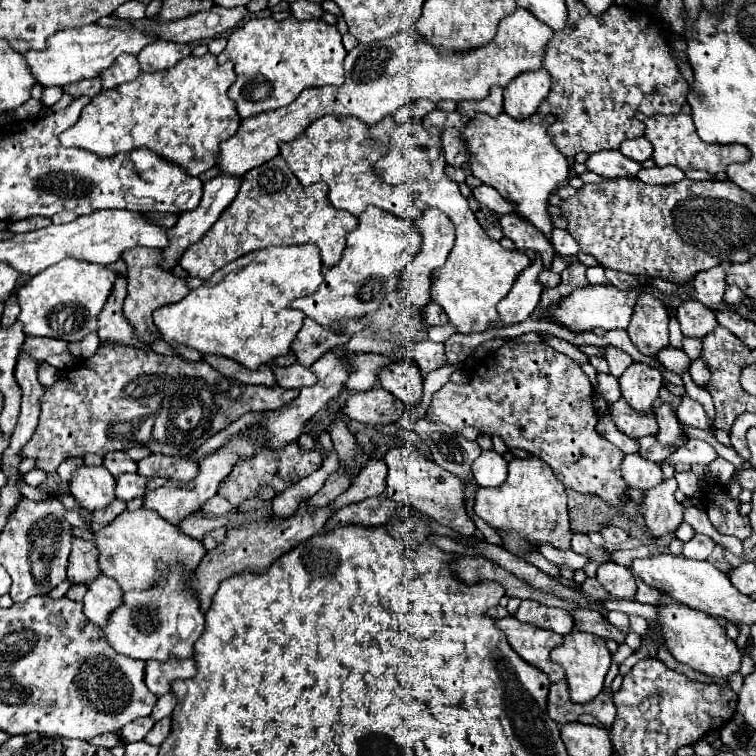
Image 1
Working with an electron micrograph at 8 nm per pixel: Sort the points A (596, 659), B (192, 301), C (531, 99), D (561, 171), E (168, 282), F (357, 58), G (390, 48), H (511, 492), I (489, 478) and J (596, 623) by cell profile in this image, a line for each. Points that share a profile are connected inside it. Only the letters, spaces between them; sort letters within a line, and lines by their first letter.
A
B
C
D
E
F G
H
I
J

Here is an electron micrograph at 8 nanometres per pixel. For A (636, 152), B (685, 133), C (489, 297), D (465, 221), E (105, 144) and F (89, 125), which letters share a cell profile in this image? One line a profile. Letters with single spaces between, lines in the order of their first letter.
A
B
C D
E F

